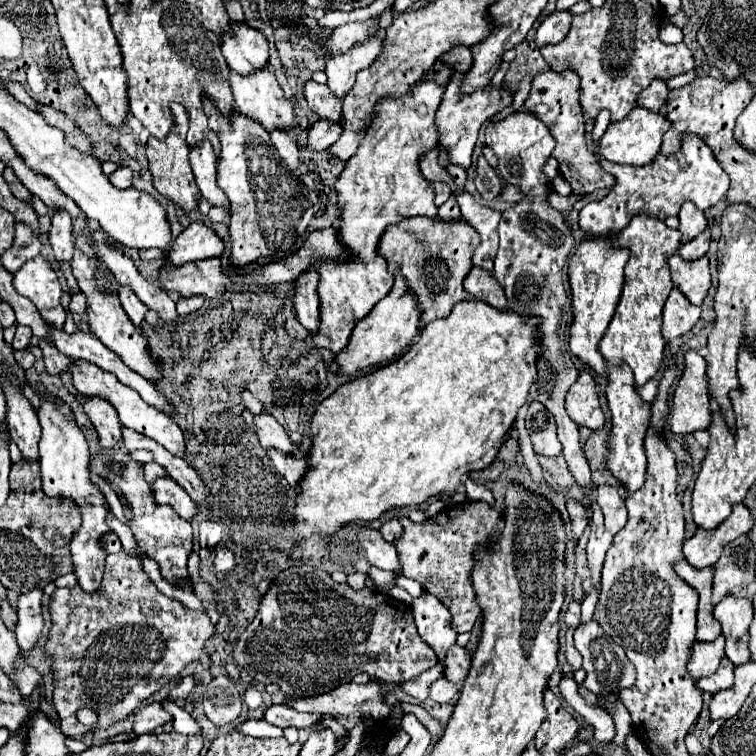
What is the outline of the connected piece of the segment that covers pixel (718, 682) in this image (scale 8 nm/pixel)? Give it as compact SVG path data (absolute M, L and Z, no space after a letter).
M723 657L719 667L717 667L717 671L711 677L699 679L697 687L701 691L707 691L707 693L717 693L721 689L727 689L733 683L733 671L735 671L735 665L727 657Z

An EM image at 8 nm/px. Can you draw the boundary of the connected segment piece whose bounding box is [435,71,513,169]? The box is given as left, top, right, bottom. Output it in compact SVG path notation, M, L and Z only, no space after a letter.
M457 71L453 75L453 79L449 81L449 85L445 87L445 95L443 95L443 101L439 105L439 111L435 115L435 123L439 127L439 145L447 147L449 153L451 153L451 163L457 163L461 165L463 169L469 169L471 165L471 153L475 149L475 143L477 143L477 133L481 129L481 125L485 121L489 121L495 113L503 111L505 107L509 107L513 103L513 93L509 91L507 85L485 85L485 87L479 87L475 89L473 93L465 95L461 91L463 87L463 81L465 81L465 75L467 71Z

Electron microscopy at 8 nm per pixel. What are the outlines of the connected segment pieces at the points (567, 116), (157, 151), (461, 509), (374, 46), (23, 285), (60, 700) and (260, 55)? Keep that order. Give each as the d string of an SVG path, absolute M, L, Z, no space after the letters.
M549 69L539 73L533 79L531 93L519 111L539 117L549 127L557 141L553 157L559 161L559 173L565 177L565 181L569 181L573 193L593 193L597 189L615 185L615 177L605 173L599 167L597 157L587 149L583 111L579 107L579 75L573 69L563 69L561 73Z
M171 103L173 115L175 115L175 123L179 123L179 127L175 127L175 131L171 131L171 135L167 135L167 139L159 141L155 137L149 137L147 141L147 161L149 161L149 171L153 175L153 185L155 189L167 197L169 201L173 201L177 207L181 207L185 213L197 209L199 205L199 197L201 191L195 183L195 175L191 171L189 165L189 147L185 143L185 133L187 133L187 113L183 111L183 107L179 107L177 103Z
M463 501L445 505L435 517L425 523L413 523L409 517L397 517L403 525L401 537L393 541L401 563L401 575L415 579L423 589L435 595L451 613L451 627L457 633L471 631L475 619L481 615L471 587L471 551L477 543L491 543L499 535L499 511L485 501Z
M387 7L379 17L379 31L375 35L371 35L365 43L355 43L349 51L339 53L339 55L331 55L327 59L327 85L331 87L331 91L337 97L343 97L355 83L355 75L361 69L367 69L373 65L373 61L381 55L381 45L385 39L385 31L393 21L393 7Z
M41 255L27 261L27 265L13 275L13 287L19 295L35 303L43 319L53 329L63 329L67 311L61 305L61 285L55 271Z
M119 551L115 555L107 555L105 575L97 591L85 593L79 585L55 589L51 595L51 635L45 645L45 651L53 655L55 667L55 691L53 701L61 719L61 731L67 737L77 737L87 731L77 717L75 711L83 705L93 707L99 713L99 723L95 727L107 727L127 715L131 715L141 701L157 693L169 681L177 679L179 673L193 661L203 657L205 641L221 633L229 621L226 615L221 617L219 627L215 629L209 621L209 615L203 611L191 611L177 599L169 599L157 591L151 579L145 575L141 561L127 551Z
M233 25L233 35L223 39L223 57L227 65L243 77L259 73L269 63L267 39L249 25Z

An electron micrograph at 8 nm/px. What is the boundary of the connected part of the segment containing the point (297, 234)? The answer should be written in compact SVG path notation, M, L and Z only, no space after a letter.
M203 99L203 107L209 117L209 129L215 131L221 141L217 183L231 203L231 265L245 267L263 255L283 255L305 235L313 217L307 187L289 171L273 147L269 133L263 131L259 123L243 119L243 115L237 113L233 113L227 123L227 119L215 111L215 103L211 103L211 99Z

